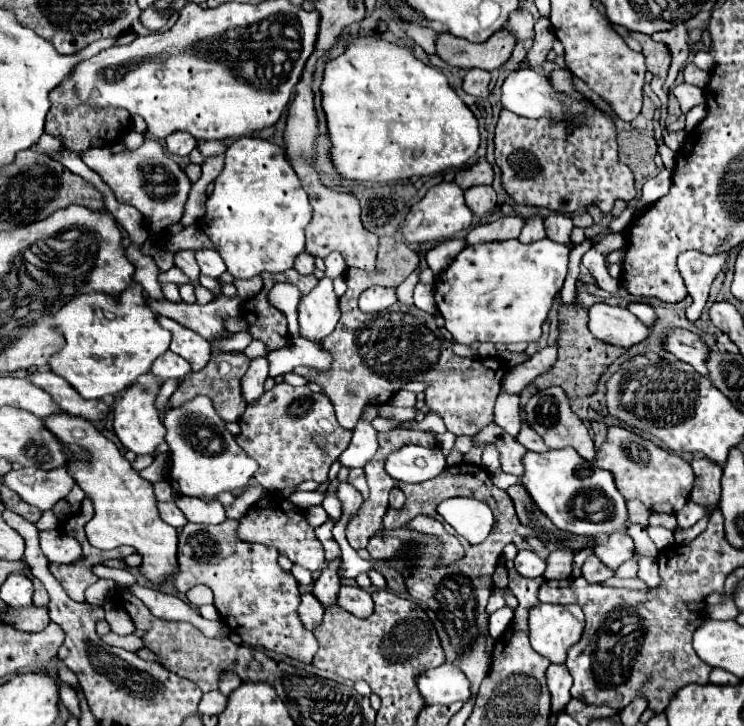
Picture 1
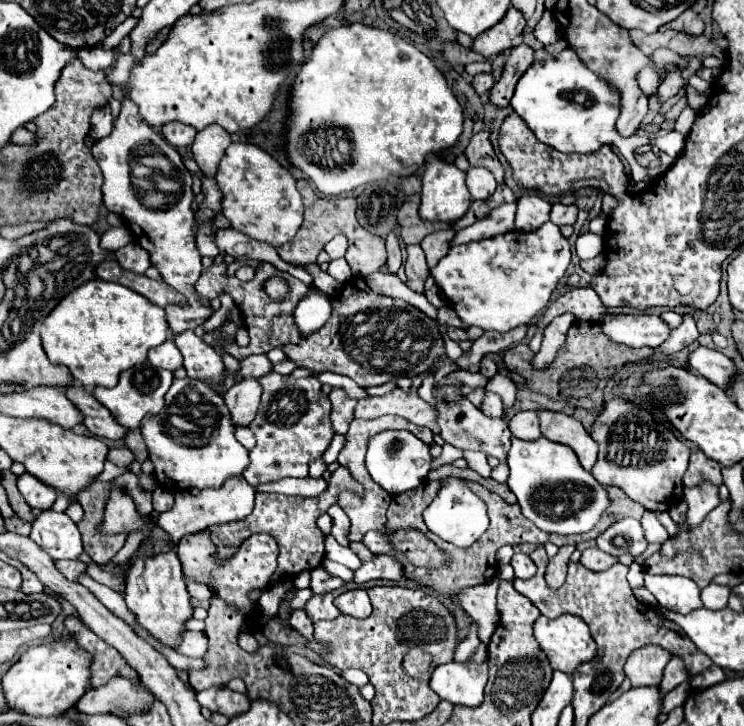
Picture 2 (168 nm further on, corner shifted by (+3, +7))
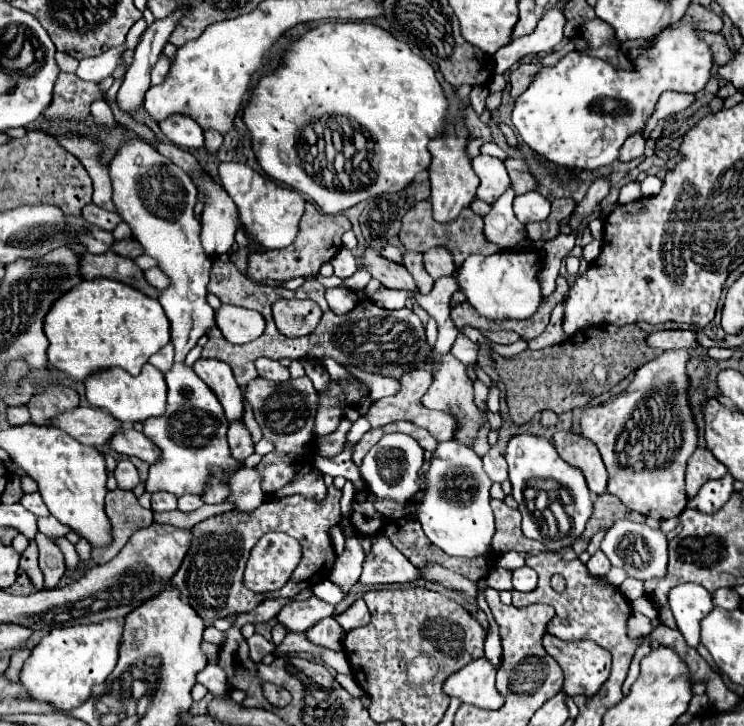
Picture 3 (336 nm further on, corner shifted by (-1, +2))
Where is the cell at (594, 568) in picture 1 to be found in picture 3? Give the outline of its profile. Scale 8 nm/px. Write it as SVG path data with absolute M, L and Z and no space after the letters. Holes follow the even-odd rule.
M597 551L597 553L591 555L591 559L587 561L587 569L589 569L593 575L603 577L603 575L611 569L611 563L607 561L607 557L605 557L603 551Z

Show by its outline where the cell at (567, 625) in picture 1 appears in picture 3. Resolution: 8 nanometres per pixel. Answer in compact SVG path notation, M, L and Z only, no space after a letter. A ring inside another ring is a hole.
M545 635L543 637L543 647L545 651L559 663L559 667L563 669L565 675L565 683L563 683L563 691L567 695L585 695L585 697L593 697L599 693L601 685L607 681L609 671L611 671L611 655L595 645L593 641L577 641L577 643L567 643L567 641L559 641L557 637Z

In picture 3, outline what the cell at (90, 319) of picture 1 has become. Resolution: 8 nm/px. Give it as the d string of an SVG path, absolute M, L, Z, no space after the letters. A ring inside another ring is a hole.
M113 279L83 281L61 295L51 305L43 331L49 339L49 365L75 381L83 381L101 367L121 367L139 375L147 359L169 343L169 319L161 303Z

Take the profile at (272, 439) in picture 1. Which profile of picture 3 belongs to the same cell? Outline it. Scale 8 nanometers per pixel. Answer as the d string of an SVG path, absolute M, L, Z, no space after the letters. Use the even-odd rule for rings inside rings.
M257 377L247 383L245 387L245 399L251 403L255 421L259 423L263 437L275 443L275 451L263 457L263 463L259 467L259 473L263 475L263 491L275 493L283 485L287 485L295 471L295 461L307 461L307 457L313 455L313 437L311 429L315 425L315 405L317 405L319 393L315 391L313 383L307 377L301 379L287 379L281 383L267 381L263 377Z

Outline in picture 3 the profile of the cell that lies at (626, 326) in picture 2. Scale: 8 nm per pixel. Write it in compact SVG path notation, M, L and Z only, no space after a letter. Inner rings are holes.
M657 331L647 337L647 345L667 351L667 349L695 349L699 343L695 331Z

